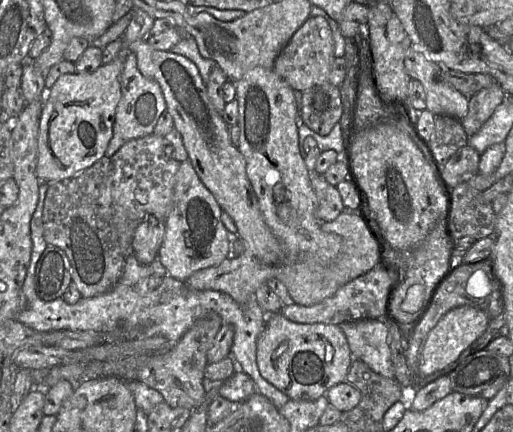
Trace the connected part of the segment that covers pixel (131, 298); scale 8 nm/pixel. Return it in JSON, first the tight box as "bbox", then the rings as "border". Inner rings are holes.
{"bbox":[16,181,289,409],"border":[[[42,181],[39,184],[38,203],[30,220],[32,253],[27,275],[22,285],[25,307],[16,317],[19,322],[38,332],[85,330],[114,332],[122,329],[126,333],[126,337],[159,335],[175,344],[195,321],[215,312],[221,317],[222,324],[233,326],[234,338],[230,350],[232,359],[238,361],[242,371],[255,382],[258,392],[270,399],[278,409],[288,401],[289,397],[285,393],[261,375],[257,365],[257,340],[265,328],[266,313],[259,307],[254,294],[245,304],[241,305],[225,292],[213,289],[190,290],[184,281],[167,275],[158,257],[150,264],[142,264],[131,251],[125,257],[125,265],[120,279],[109,291],[89,298],[81,297],[75,304],[66,303],[62,297],[52,301],[40,299],[35,292],[34,277],[36,264],[47,246],[42,226],[43,205],[47,188],[46,182]],[[151,275],[162,277],[160,285],[153,289],[147,286],[147,278]]]}

